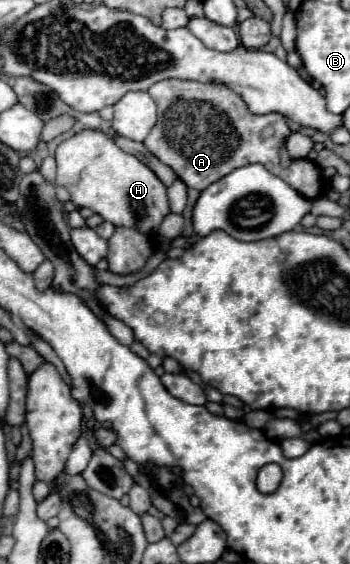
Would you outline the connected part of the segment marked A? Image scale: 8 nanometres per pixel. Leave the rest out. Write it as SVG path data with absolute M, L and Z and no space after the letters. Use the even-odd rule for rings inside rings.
M167 79L153 83L149 87L149 95L157 103L157 123L143 145L161 163L169 165L187 187L203 191L213 181L221 179L237 167L261 163L307 199L321 195L321 173L313 161L293 159L287 169L279 165L277 151L291 135L283 115L253 115L235 91L217 83Z

